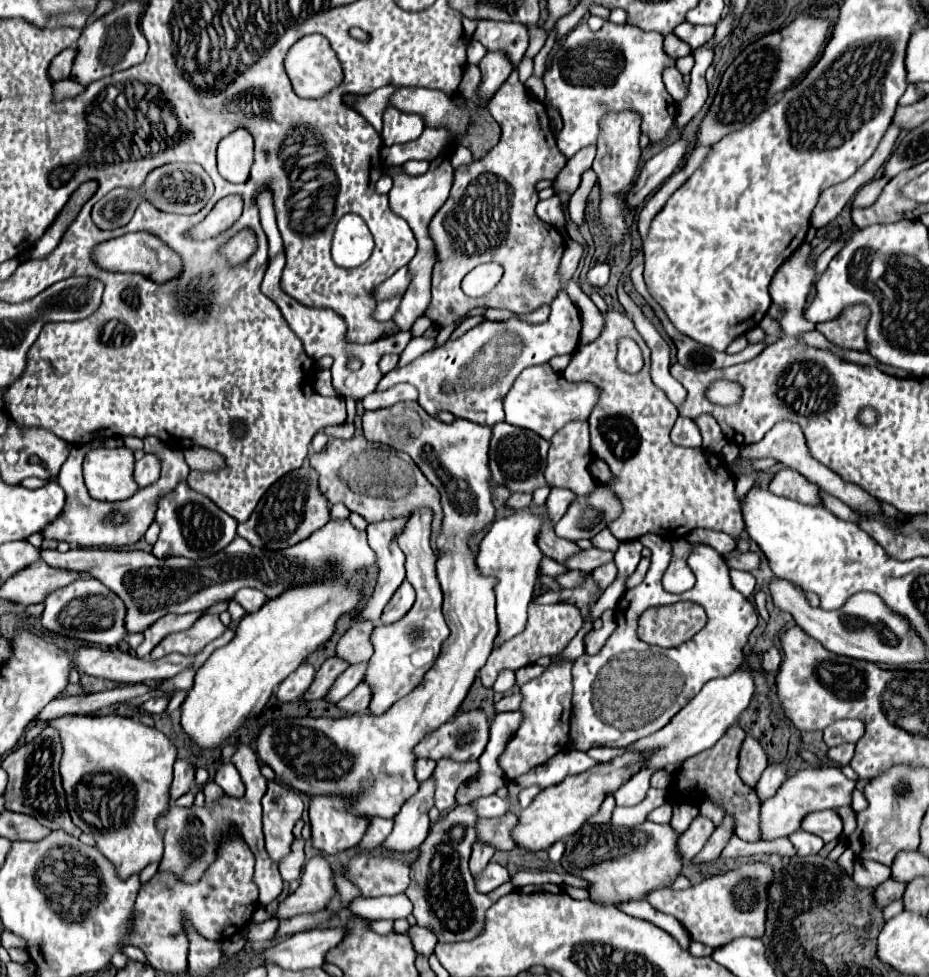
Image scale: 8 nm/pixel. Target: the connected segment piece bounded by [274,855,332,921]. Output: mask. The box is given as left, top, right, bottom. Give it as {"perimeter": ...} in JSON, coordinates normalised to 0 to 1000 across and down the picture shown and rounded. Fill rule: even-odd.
{"perimeter":[[[338,875],[327,885],[323,908],[316,914],[312,914],[306,922],[299,924],[299,928],[295,932],[295,939],[299,943],[304,943],[304,941],[314,941],[314,939],[321,939],[321,937],[329,937],[329,934],[342,934],[353,926],[353,916],[357,916],[357,889],[355,889],[353,881],[347,875]]]}

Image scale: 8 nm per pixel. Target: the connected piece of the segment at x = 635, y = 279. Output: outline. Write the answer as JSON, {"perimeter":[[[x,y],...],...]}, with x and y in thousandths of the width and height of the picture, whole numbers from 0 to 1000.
{"perimeter":[[[682,273],[678,284],[680,284],[680,290],[685,292],[685,298],[698,308],[698,312],[704,316],[704,320],[708,322],[708,327],[713,329],[717,341],[723,345],[728,357],[730,357],[730,369],[741,376],[741,378],[749,378],[749,380],[762,380],[762,378],[777,378],[777,376],[786,376],[786,374],[794,374],[794,372],[801,372],[801,369],[807,369],[812,367],[814,363],[820,361],[820,357],[827,353],[825,347],[816,349],[816,351],[805,351],[805,355],[792,363],[784,363],[784,361],[773,361],[773,359],[766,359],[753,351],[749,351],[747,347],[734,343],[726,333],[723,329],[719,327],[719,322],[715,320],[715,316],[708,312],[708,308],[700,302],[695,290],[693,290],[693,273]]]}

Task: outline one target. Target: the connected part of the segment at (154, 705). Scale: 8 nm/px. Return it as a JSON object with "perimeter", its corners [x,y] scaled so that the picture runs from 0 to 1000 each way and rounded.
{"perimeter":[[[170,713],[170,715],[159,715],[155,722],[153,722],[153,726],[155,728],[159,728],[159,730],[174,730],[177,726],[179,726],[179,722],[181,722],[181,718],[183,715],[179,715],[179,713]]]}

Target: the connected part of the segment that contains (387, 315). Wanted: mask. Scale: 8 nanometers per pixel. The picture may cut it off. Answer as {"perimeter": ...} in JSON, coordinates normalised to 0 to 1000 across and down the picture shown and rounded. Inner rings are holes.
{"perimeter":[[[424,302],[424,304],[418,304],[416,308],[409,308],[407,314],[405,314],[403,327],[407,327],[407,329],[420,329],[424,324],[426,316],[431,314],[431,308],[433,308],[433,302]]]}

